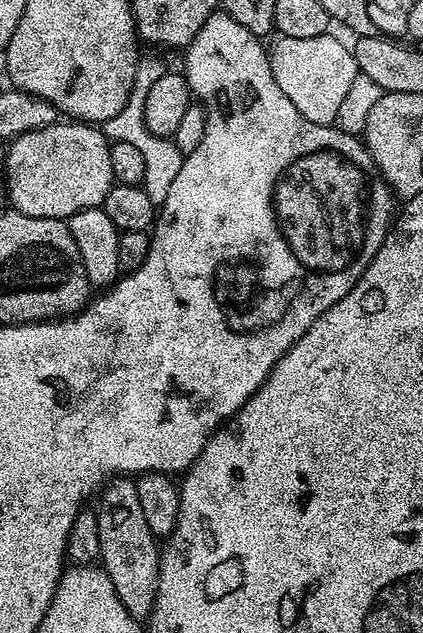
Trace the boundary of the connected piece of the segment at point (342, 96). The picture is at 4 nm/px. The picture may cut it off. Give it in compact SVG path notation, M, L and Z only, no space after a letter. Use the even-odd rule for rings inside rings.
M335 34L316 36L311 39L292 39L281 36L272 51L268 64L273 77L284 95L309 122L331 125L338 112L346 105L352 82L359 73L353 50L344 45Z

